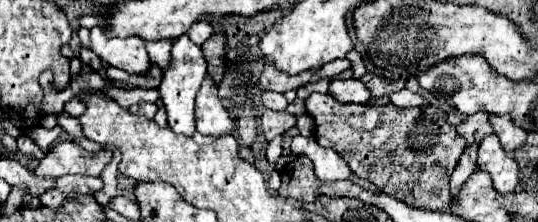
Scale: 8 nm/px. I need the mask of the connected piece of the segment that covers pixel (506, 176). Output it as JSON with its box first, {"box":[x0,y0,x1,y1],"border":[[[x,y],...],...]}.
{"box":[477,134,519,194],"border":[[[489,134],[479,144],[477,166],[487,172],[493,180],[493,188],[499,194],[509,194],[519,184],[519,166],[515,160],[501,148],[499,138]]]}

